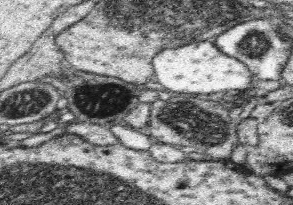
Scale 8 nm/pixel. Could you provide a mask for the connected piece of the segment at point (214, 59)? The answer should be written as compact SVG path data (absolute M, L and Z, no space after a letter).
M209 41L193 42L184 46L159 51L153 58L152 65L155 77L167 92L189 95L211 95L223 91L232 95L250 94L239 115L236 126L249 117L253 108L259 105L260 93L255 87L255 76L244 65L244 62L221 53L217 46Z

